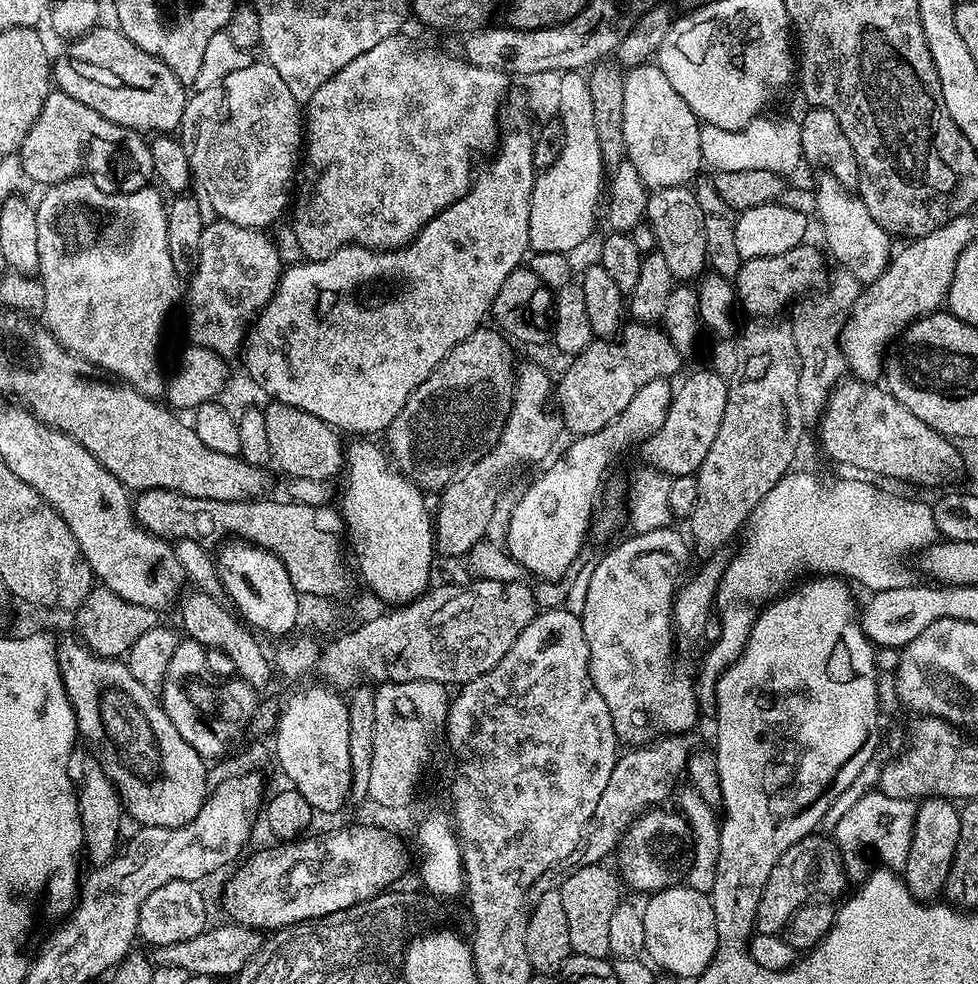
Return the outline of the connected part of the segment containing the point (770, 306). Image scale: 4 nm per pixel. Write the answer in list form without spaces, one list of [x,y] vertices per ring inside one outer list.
[[[811,242],[799,244],[794,250],[786,250],[782,257],[763,256],[743,261],[734,278],[736,298],[741,309],[749,312],[752,318],[772,318],[795,296],[808,292],[825,283],[824,256]]]

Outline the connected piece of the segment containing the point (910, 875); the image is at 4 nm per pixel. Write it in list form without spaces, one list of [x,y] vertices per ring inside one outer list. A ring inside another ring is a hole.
[[[943,796],[924,798],[916,804],[916,817],[910,838],[910,854],[902,869],[902,879],[909,894],[921,902],[932,902],[943,893],[944,883],[950,874],[950,866],[954,862],[954,850],[958,846],[958,830],[960,829],[960,808],[953,801]]]

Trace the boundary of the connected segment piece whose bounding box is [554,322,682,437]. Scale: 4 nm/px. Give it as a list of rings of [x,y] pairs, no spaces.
[[[628,322],[621,327],[618,335],[615,338],[596,338],[592,342],[585,346],[584,351],[579,355],[573,355],[570,362],[572,365],[561,374],[560,380],[558,376],[558,383],[554,388],[554,404],[558,409],[558,415],[562,421],[563,427],[568,428],[577,437],[589,436],[595,432],[602,432],[605,428],[611,425],[612,421],[616,419],[617,416],[622,414],[622,410],[626,410],[626,406],[630,406],[630,398],[634,398],[634,394],[642,386],[646,386],[646,382],[652,382],[661,378],[672,378],[672,375],[680,368],[680,360],[682,360],[682,353],[679,352],[677,348],[670,342],[670,338],[666,333],[664,333],[663,327],[653,326],[651,324],[641,324],[639,322]]]

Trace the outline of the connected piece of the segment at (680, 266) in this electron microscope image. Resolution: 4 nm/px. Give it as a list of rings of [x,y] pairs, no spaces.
[[[688,186],[655,189],[648,197],[646,223],[655,236],[655,247],[670,265],[676,282],[696,282],[704,275],[708,263],[706,225],[702,223],[702,206],[698,206],[695,191]]]

